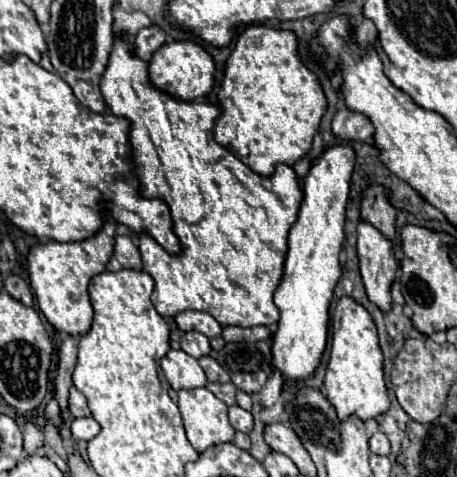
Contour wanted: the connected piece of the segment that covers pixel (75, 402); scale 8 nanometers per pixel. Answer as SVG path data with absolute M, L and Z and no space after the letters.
M70 388L70 414L74 418L80 418L80 416L90 416L90 408L88 408L88 402L86 402L86 396L78 390L78 388Z

